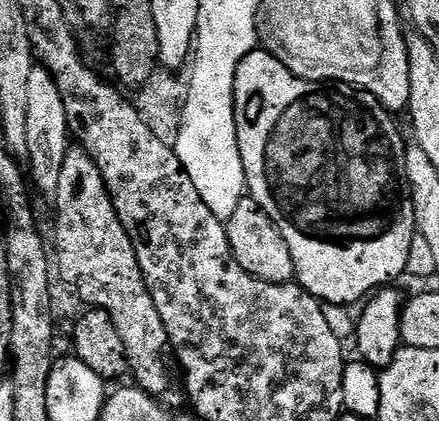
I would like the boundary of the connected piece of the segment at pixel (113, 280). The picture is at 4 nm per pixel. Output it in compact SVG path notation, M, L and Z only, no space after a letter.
M71 145L68 153L64 157L64 169L60 169L60 185L58 192L52 197L53 203L58 205L58 220L54 223L54 243L52 239L52 251L56 256L56 271L62 274L62 279L66 283L71 283L74 286L74 291L80 298L86 302L91 308L99 311L106 311L112 317L112 321L116 321L116 329L120 332L120 337L124 341L124 349L128 353L128 365L130 366L129 374L134 375L133 382L142 391L155 397L162 397L166 391L166 386L170 383L170 371L166 368L166 355L168 359L168 348L170 347L170 338L164 329L164 321L160 321L160 313L156 313L156 301L152 301L152 297L148 293L148 285L144 281L144 277L140 273L140 261L136 261L136 249L132 249L132 241L128 237L128 233L124 229L124 225L120 225L120 217L116 213L116 209L112 205L112 197L106 188L104 177L100 173L100 169L96 165L96 161L92 161L92 157L83 147Z

